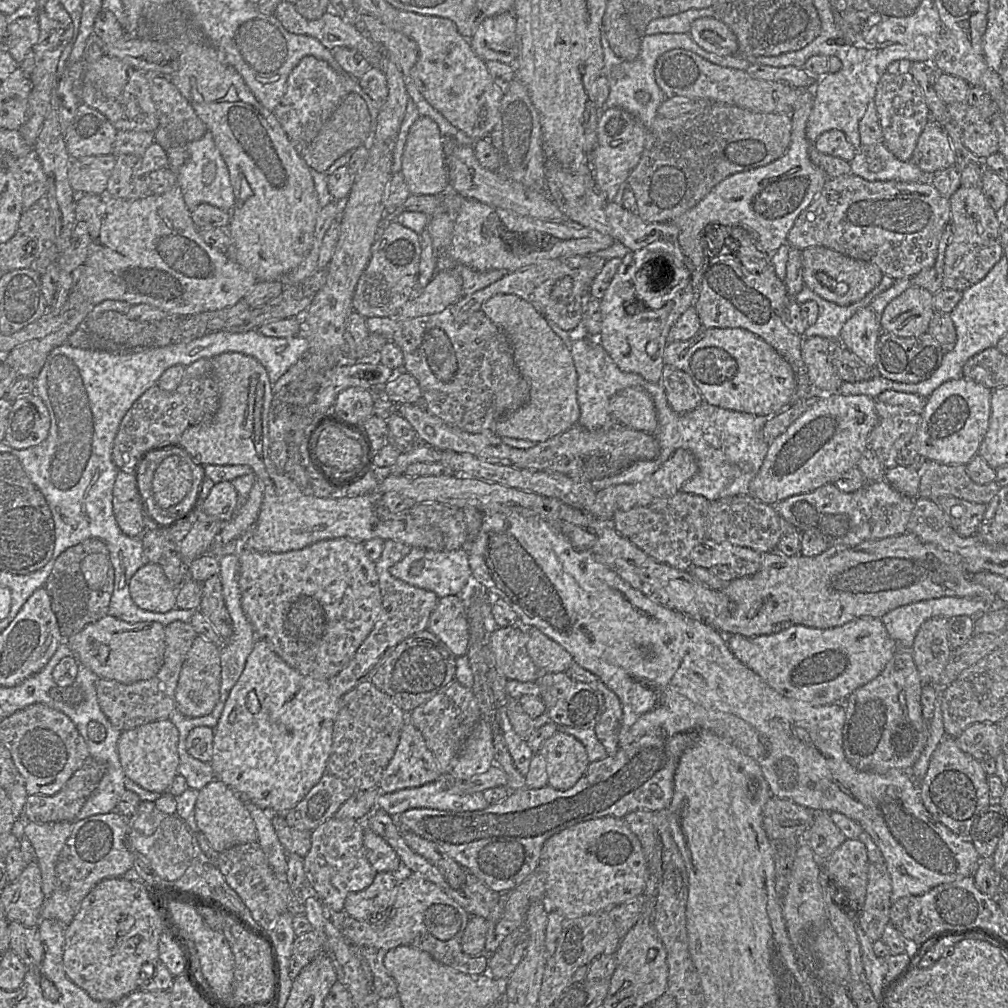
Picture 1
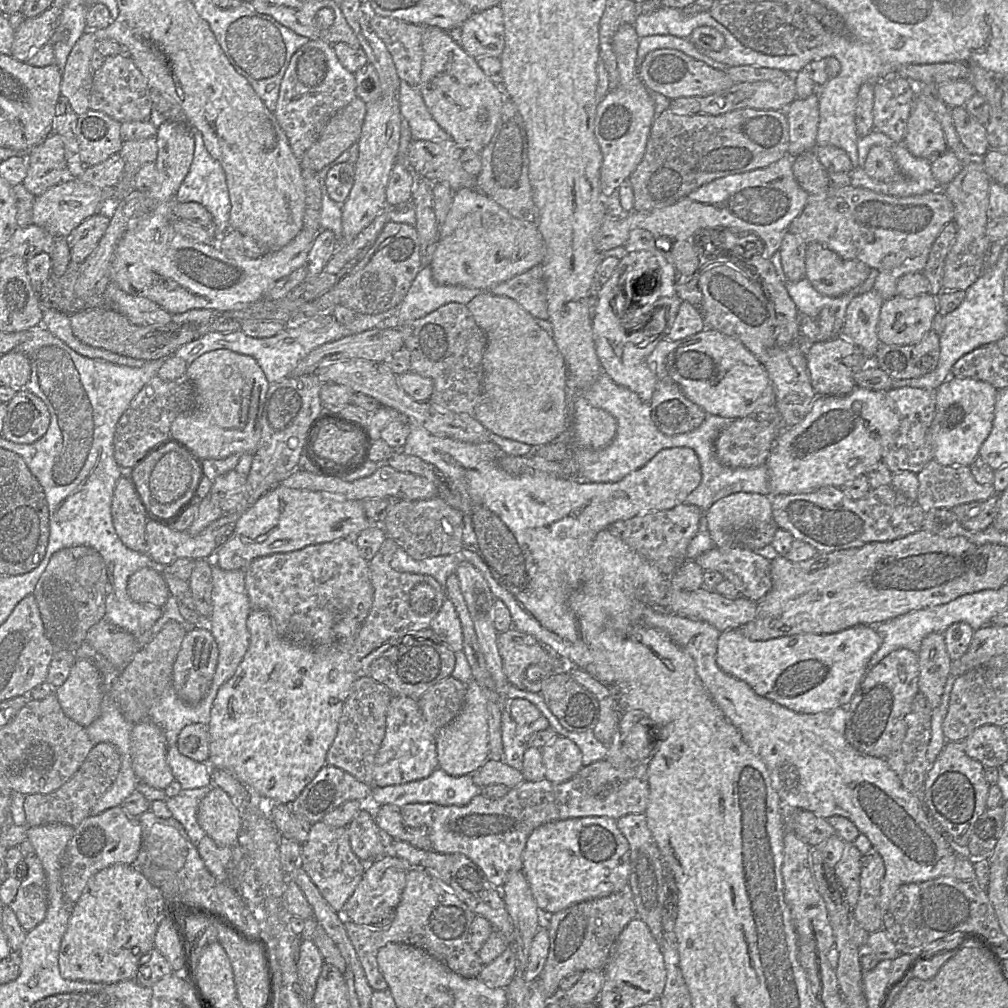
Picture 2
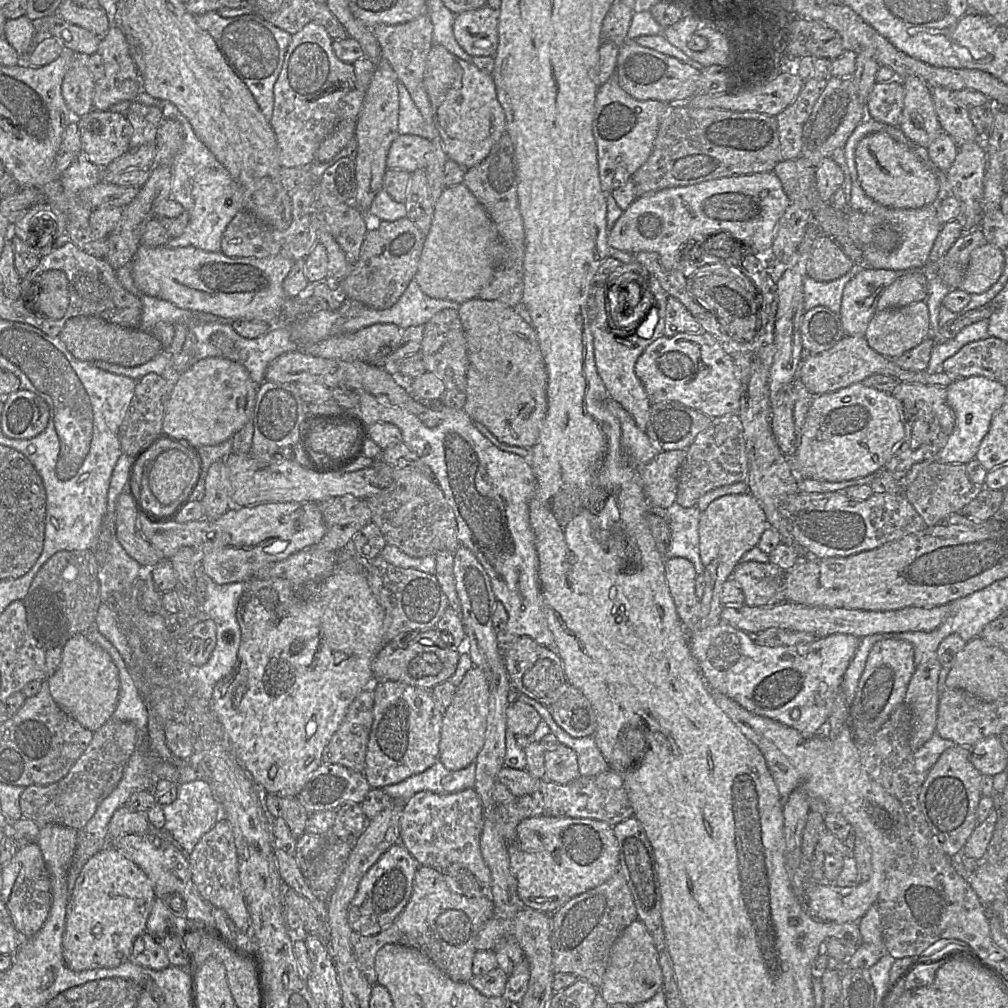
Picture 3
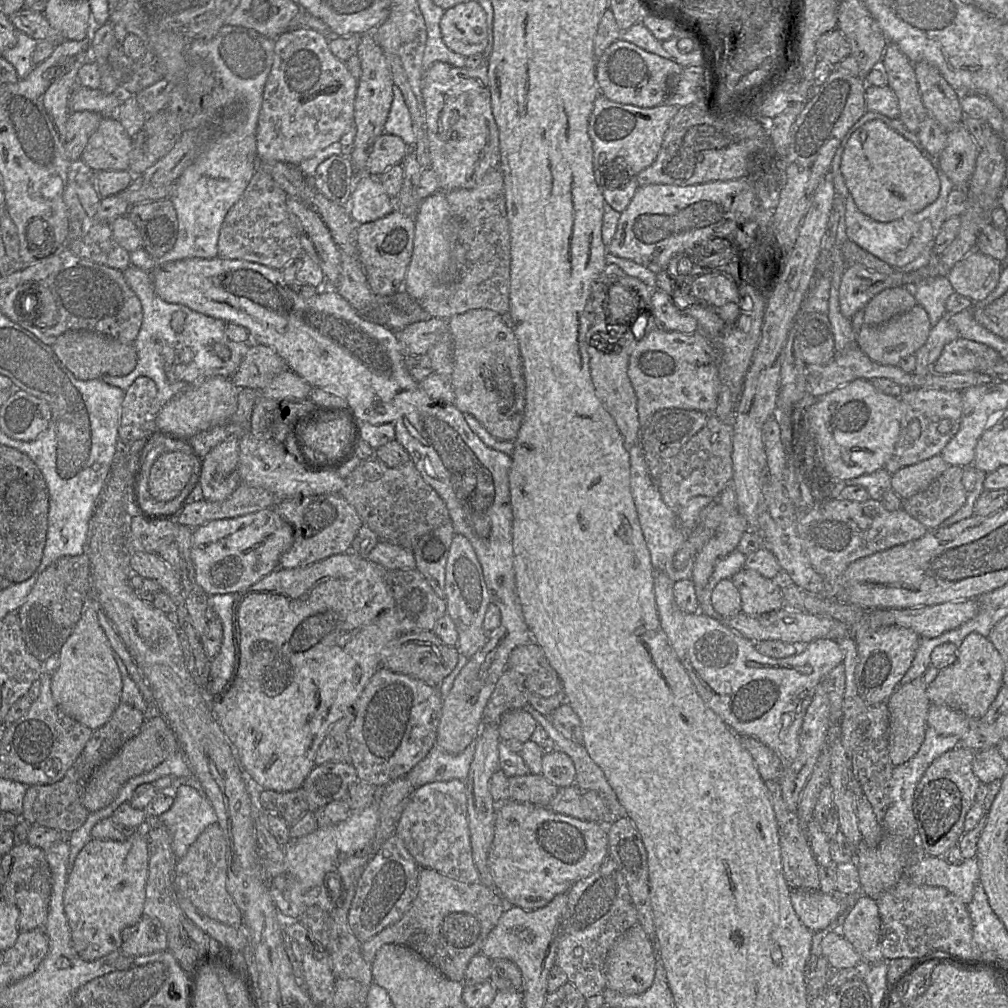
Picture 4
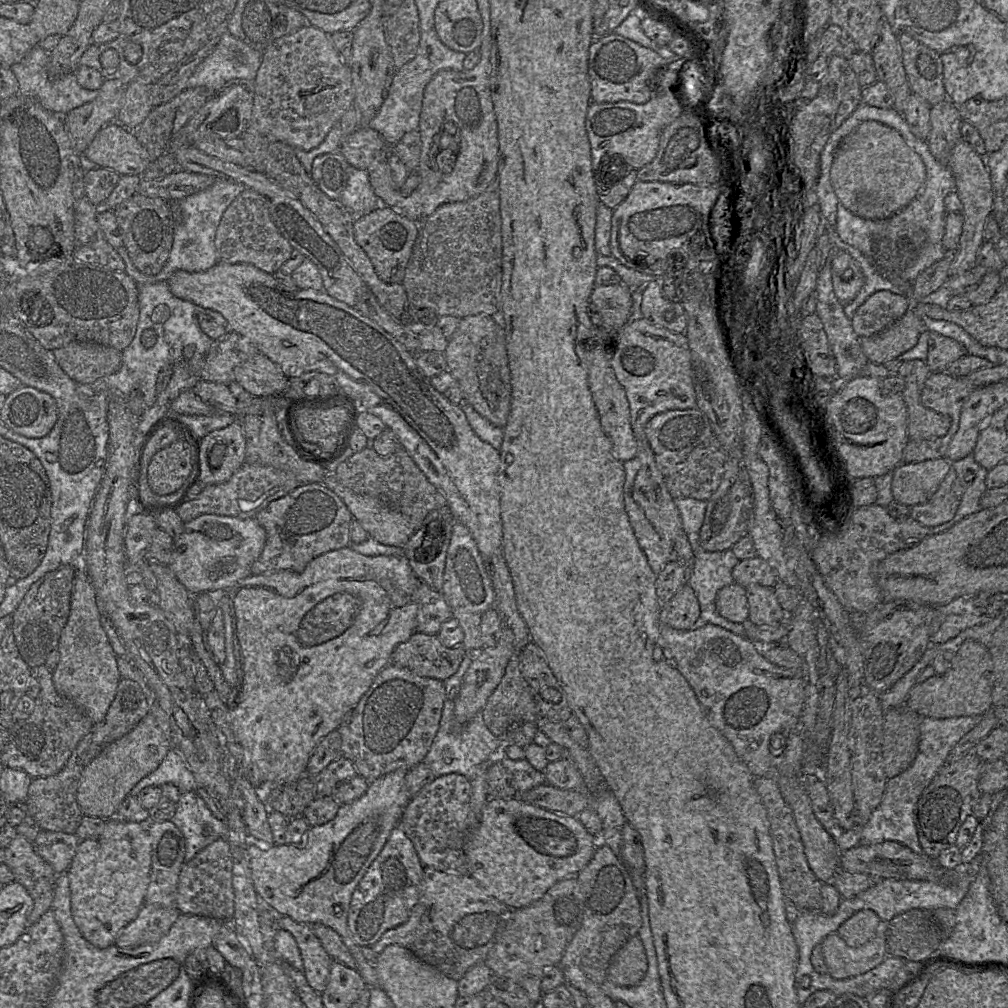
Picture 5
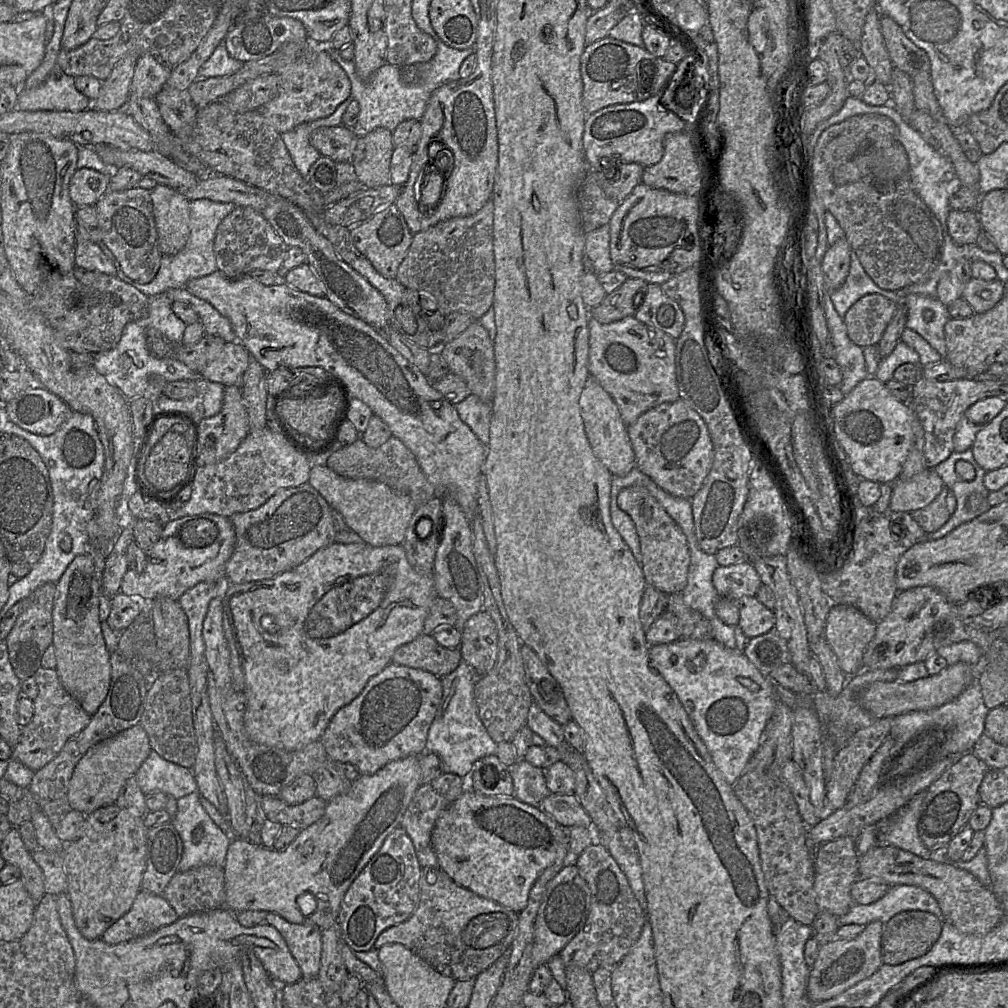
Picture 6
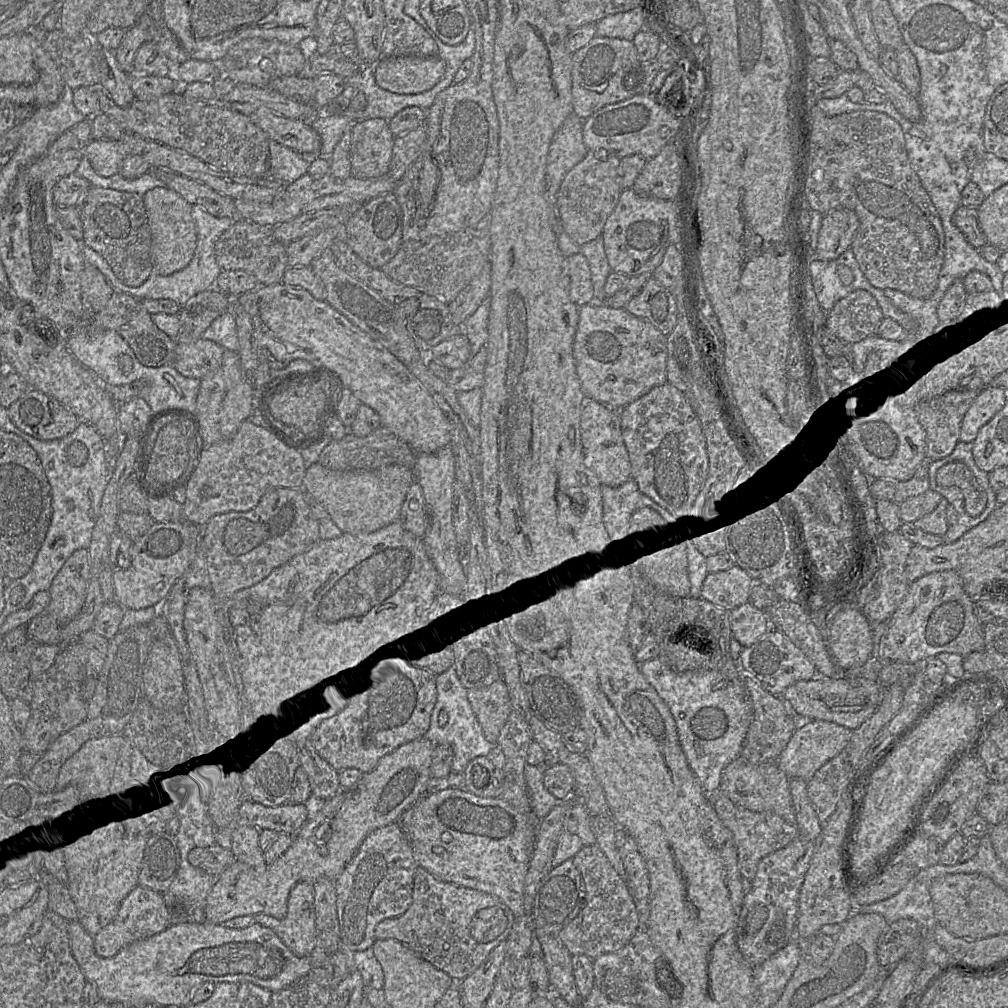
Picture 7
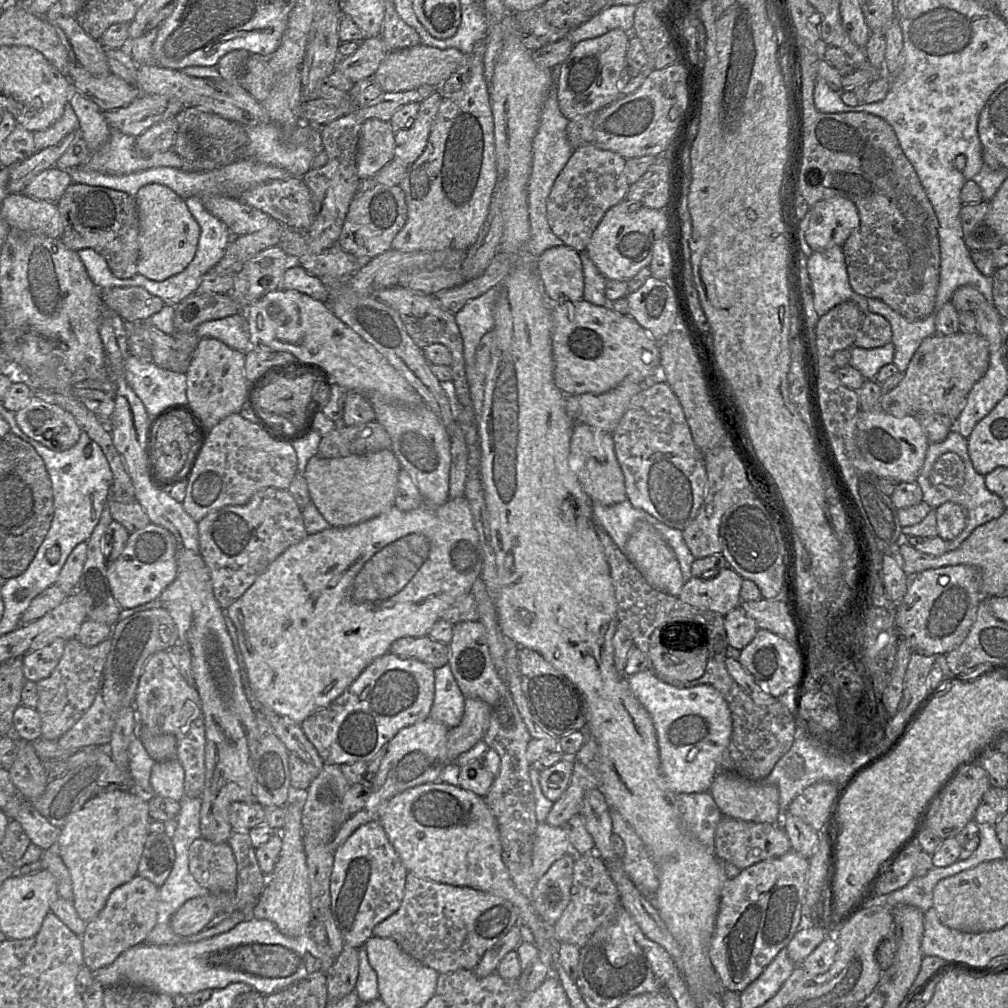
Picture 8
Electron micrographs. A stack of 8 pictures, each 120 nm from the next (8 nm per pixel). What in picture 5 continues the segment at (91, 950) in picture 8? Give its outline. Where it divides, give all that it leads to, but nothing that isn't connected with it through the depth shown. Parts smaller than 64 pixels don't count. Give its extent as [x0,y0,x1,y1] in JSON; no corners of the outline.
[114,903,179,948]

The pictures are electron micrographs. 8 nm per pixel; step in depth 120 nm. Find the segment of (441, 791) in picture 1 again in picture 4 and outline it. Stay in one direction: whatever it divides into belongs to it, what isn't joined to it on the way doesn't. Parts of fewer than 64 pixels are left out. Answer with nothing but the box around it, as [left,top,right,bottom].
[405,738,476,789]

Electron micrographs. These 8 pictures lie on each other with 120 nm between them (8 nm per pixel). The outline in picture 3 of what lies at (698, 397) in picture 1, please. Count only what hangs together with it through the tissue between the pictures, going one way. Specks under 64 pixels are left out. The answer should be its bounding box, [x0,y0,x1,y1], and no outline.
[646,401,712,451]

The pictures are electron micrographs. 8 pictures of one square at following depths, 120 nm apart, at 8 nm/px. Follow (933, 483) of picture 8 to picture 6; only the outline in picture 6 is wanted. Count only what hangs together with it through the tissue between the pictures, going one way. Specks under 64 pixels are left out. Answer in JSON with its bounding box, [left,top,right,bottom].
[927,450,991,540]

